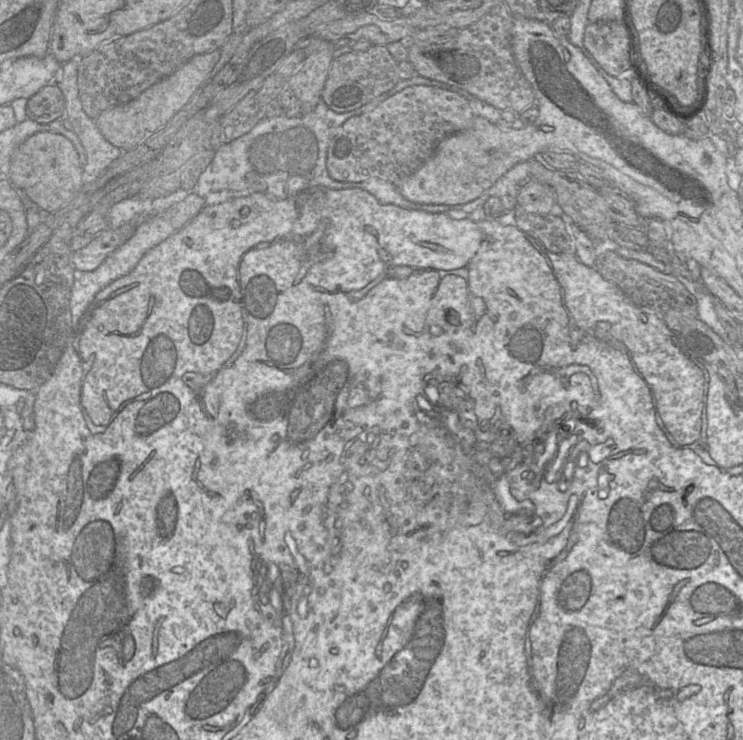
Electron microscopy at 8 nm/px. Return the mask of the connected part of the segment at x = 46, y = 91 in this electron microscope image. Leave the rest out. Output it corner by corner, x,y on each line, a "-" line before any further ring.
48,85
28,99
27,118
39,124
49,124
65,112
65,98
58,85

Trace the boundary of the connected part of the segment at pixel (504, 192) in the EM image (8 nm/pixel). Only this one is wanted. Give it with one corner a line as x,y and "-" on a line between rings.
416,75
407,80
400,80
390,91
350,112
336,113
320,100
310,113
300,117
263,118
248,133
228,144
221,145
217,149
212,162
207,167
213,174
213,191
232,190
249,194
258,192
275,200
284,200
315,186
325,186
334,190
358,188
369,192
381,204
392,204
407,210
422,210
431,213
447,212
448,210
473,212
477,208
483,208
489,197
496,196
501,199
504,208
512,212
517,206
517,196
520,188
531,177
528,161
514,165
475,200
457,205
413,203
404,198
394,184
377,178
370,178
362,182
339,182
330,177
326,168
326,155
329,143
338,128
349,118
373,110
390,96
414,85
433,86
457,93
469,102
476,116
481,116
493,124
497,124
499,120
500,110
479,100
467,91
457,86

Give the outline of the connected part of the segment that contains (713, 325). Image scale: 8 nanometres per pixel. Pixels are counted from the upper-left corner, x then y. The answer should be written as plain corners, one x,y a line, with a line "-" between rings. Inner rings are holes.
686,262
688,270
692,274
692,280
687,280
683,276
676,277
687,290
693,294
697,302
698,319
703,321
723,340
727,339
727,334
715,313
715,297
704,287
700,281
700,268
697,262

